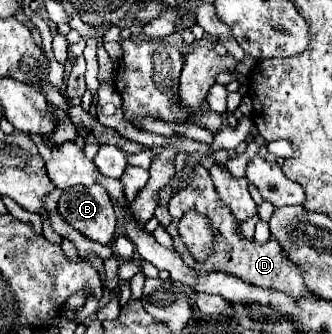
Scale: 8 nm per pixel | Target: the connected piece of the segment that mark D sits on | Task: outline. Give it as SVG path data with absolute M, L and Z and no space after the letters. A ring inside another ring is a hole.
M197 164L193 168L193 180L189 186L185 186L183 190L179 190L167 204L169 208L169 214L173 216L173 222L165 228L171 238L173 238L173 246L175 250L179 252L179 256L183 258L183 262L193 268L199 276L205 276L209 272L227 272L231 276L237 276L241 278L243 282L247 284L253 284L253 286L261 286L261 288L269 288L269 290L279 290L279 292L285 292L293 298L301 298L301 296L313 296L313 292L305 286L305 280L303 280L303 270L297 268L297 264L293 264L287 254L283 252L281 244L271 238L267 240L265 244L255 244L255 240L247 240L241 232L239 232L239 222L237 218L233 216L231 208L227 208L213 182L211 182L211 176L209 176L209 170L203 166L203 164ZM185 210L197 210L205 216L209 216L213 220L213 230L215 230L215 236L217 236L217 248L215 248L215 254L213 254L213 260L209 260L209 264L197 264L193 258L189 258L189 252L185 248L185 244L181 242L179 234L177 234L177 220L185 214Z

